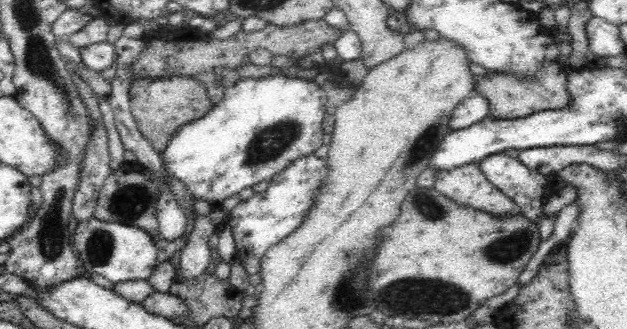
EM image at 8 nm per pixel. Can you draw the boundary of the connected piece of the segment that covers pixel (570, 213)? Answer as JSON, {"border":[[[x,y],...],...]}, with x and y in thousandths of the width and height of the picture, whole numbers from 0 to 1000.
{"border":[[[917,608],[898,626],[895,638],[888,644],[882,666],[884,696],[880,711],[860,742],[855,766],[848,775],[848,784],[845,784],[842,802],[839,802],[839,815],[834,815],[833,833],[826,845],[826,860],[821,872],[823,891],[848,857],[855,830],[861,821],[864,799],[871,790],[874,769],[906,723],[922,653],[923,632]]]}

